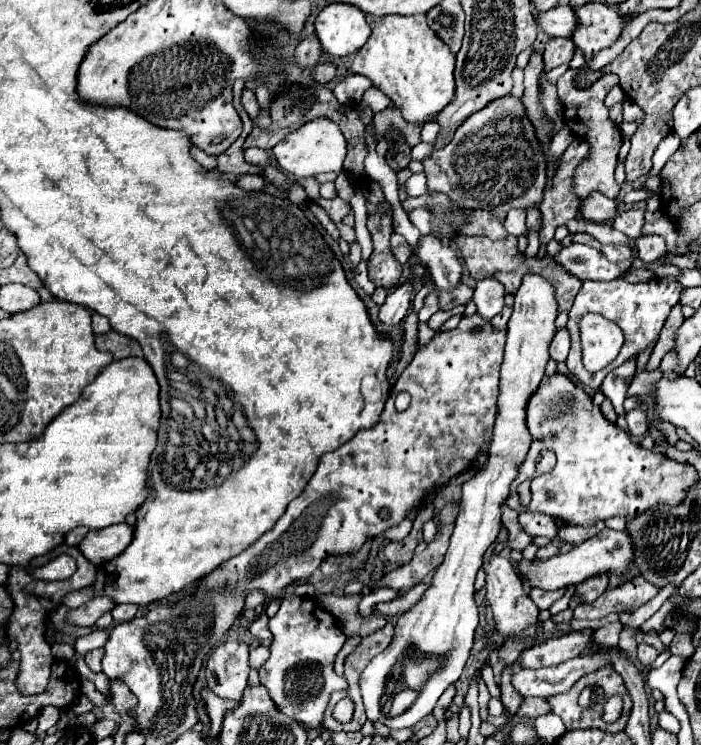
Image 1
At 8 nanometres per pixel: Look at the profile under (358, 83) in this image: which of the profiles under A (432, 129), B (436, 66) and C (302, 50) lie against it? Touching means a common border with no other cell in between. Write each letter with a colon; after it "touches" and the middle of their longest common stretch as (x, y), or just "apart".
A: apart
B: touches (365, 76)
C: apart

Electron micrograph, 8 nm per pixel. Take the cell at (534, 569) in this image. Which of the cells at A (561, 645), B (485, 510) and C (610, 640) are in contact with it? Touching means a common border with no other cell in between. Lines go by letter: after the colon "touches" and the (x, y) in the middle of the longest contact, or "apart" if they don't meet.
A: apart
B: apart
C: apart

